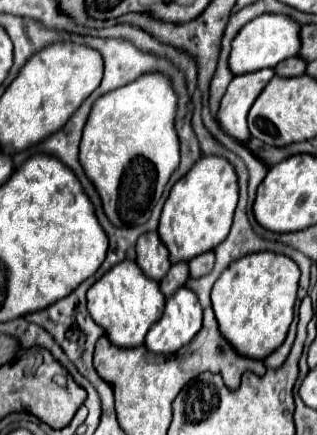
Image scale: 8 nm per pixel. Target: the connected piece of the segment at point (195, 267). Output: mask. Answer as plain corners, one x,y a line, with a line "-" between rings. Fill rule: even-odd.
207,251
207,253
197,255
195,259
189,261
191,277
203,277
205,273
209,273
213,269
213,263
215,263
215,253
213,251

